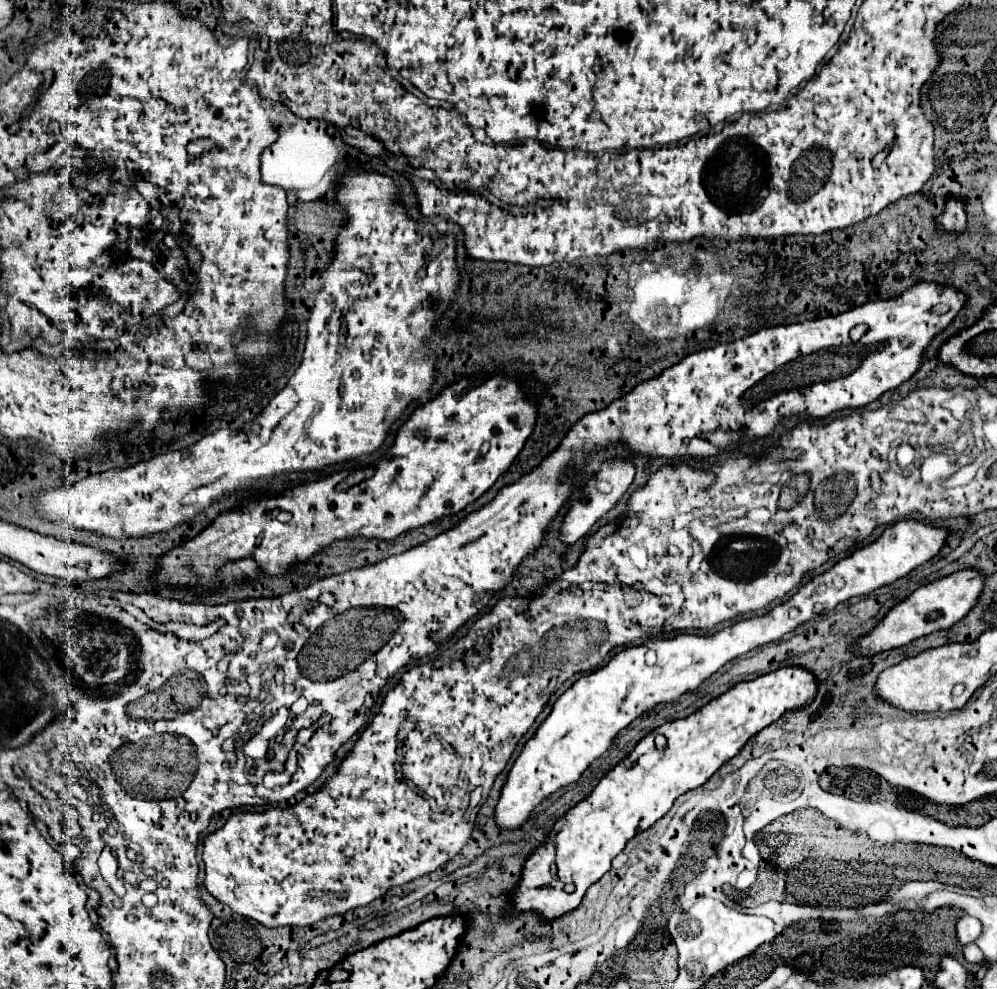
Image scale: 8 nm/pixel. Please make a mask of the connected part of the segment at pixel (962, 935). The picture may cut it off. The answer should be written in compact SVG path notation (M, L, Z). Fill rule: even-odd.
M963 915L963 917L957 921L957 937L959 937L961 945L973 943L979 935L981 935L981 923L979 923L975 917Z

